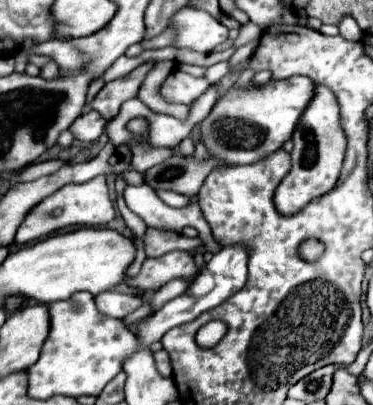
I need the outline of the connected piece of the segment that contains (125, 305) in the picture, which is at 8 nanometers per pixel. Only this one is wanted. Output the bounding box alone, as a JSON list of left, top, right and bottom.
[96,292,146,320]

